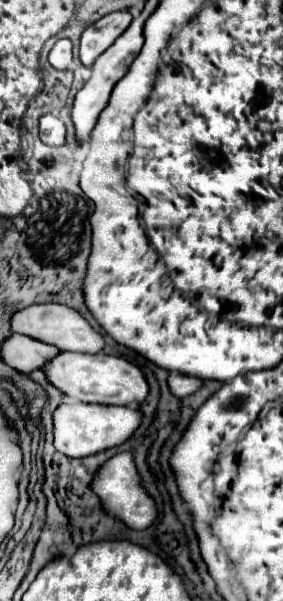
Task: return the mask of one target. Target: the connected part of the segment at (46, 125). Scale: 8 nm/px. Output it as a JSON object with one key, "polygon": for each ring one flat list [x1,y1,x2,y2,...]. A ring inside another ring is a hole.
{"polygon":[[54,114,40,116,40,140,48,146,62,146,64,144,66,128]]}

